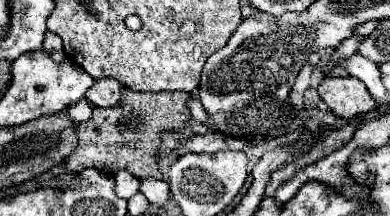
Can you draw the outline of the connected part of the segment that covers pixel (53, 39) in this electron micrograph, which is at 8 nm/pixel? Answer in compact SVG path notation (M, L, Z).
M45 32L45 40L43 40L43 50L45 52L61 52L63 50L63 42L55 32Z

